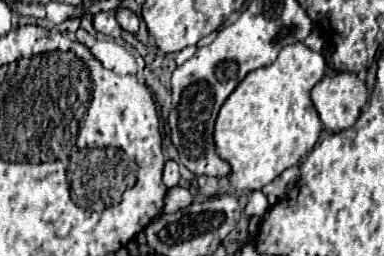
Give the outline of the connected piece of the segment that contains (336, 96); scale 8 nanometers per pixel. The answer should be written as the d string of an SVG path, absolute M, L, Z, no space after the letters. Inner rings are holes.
M350 71L324 75L324 79L312 87L312 103L330 133L352 127L366 99L364 81Z

